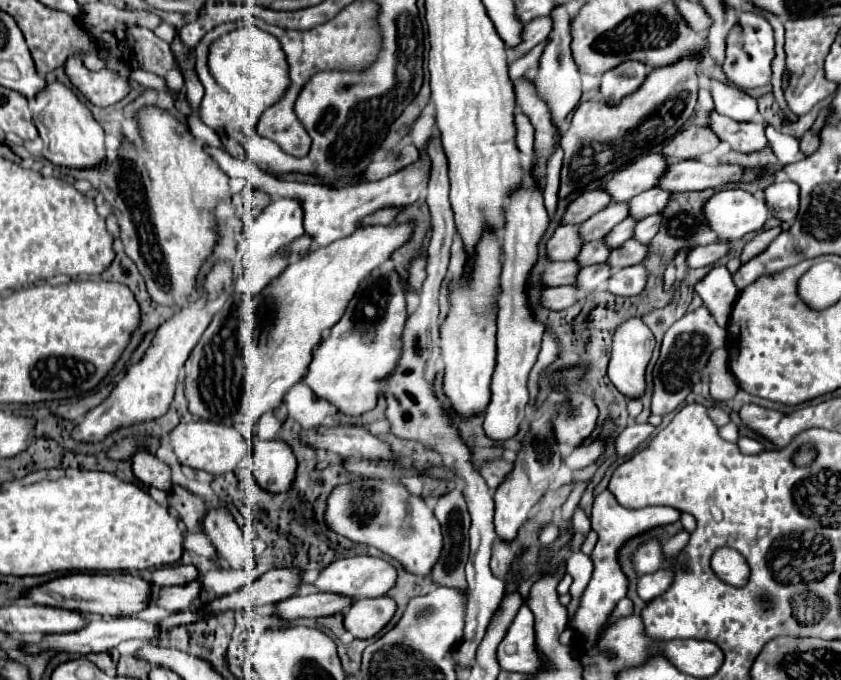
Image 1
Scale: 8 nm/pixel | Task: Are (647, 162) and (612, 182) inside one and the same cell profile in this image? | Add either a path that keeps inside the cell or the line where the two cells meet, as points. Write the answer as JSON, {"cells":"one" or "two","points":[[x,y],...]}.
{"cells":"one","points":[[629,173]]}

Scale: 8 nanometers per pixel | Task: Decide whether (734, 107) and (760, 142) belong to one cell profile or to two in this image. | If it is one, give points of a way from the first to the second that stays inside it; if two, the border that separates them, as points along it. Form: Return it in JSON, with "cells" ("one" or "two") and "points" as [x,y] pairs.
{"cells":"two","points":[[714,111],[717,111],[718,114],[722,114],[722,116],[728,116],[728,118],[733,118],[738,122],[759,121],[761,119]]}

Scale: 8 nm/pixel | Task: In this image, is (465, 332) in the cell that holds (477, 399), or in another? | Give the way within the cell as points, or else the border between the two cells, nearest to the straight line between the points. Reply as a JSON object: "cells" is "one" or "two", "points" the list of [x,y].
{"cells":"one","points":[[476,398]]}

